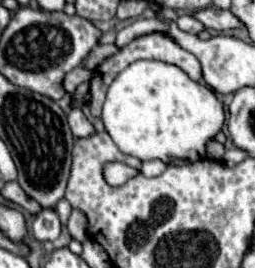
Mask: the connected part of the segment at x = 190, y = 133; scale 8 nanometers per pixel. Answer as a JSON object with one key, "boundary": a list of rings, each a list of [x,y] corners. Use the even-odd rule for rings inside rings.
{"boundary":[[[135,61],[111,83],[107,99],[103,103],[101,119],[107,133],[123,153],[133,155],[141,161],[159,159],[167,165],[173,165],[175,161],[191,163],[207,157],[207,143],[217,133],[221,133],[225,125],[225,109],[213,89],[189,79],[179,67],[163,61]]]}

